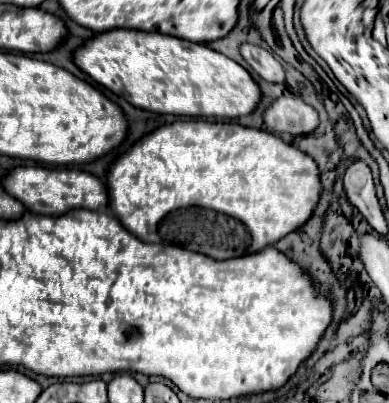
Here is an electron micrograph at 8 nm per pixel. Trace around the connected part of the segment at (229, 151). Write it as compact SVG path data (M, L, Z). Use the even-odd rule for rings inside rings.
M176 121L152 131L116 159L106 185L110 207L138 239L184 247L212 259L244 257L274 245L314 215L322 193L320 169L308 153L268 131L208 121Z

